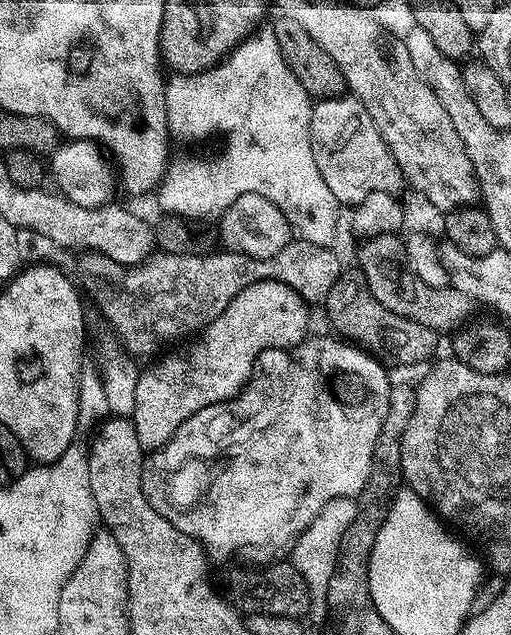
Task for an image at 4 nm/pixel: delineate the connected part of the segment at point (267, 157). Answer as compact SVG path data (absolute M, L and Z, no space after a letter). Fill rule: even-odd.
M274 26L262 27L251 31L226 57L207 70L175 73L166 80L165 109L170 134L211 135L214 131L220 131L221 134L227 135L227 148L216 163L179 163L176 167L174 164L157 189L159 207L167 217L215 221L227 212L229 205L233 205L237 197L245 193L257 193L273 201L273 205L277 205L277 209L285 213L285 221L289 221L292 236L296 240L331 247L335 234L339 231L341 204L337 197L333 197L329 185L325 185L325 177L321 177L317 161L313 161L313 100L309 93L305 93L301 81L293 77L289 65L285 65L281 57L281 45L277 45Z

